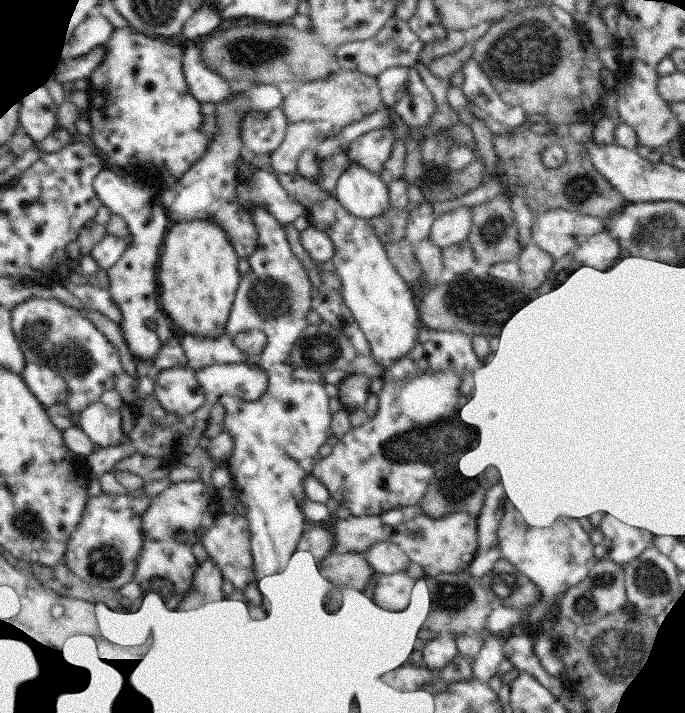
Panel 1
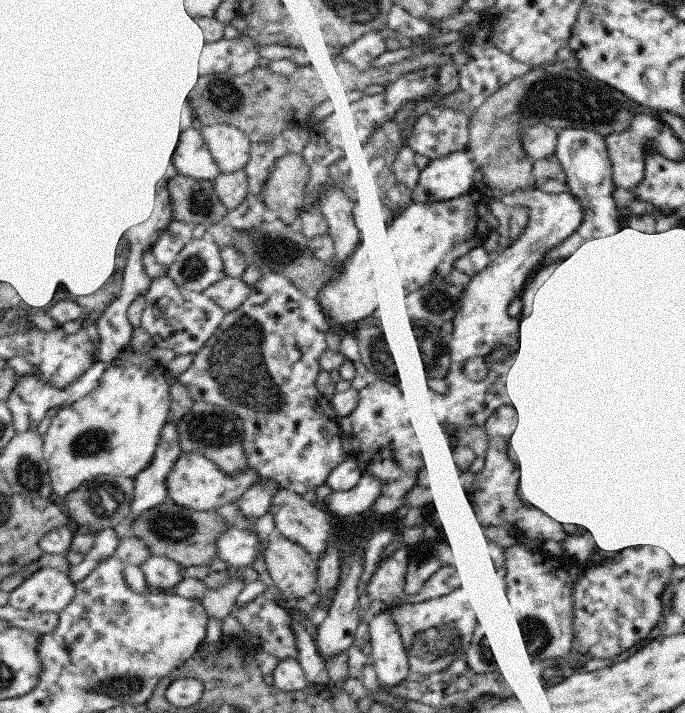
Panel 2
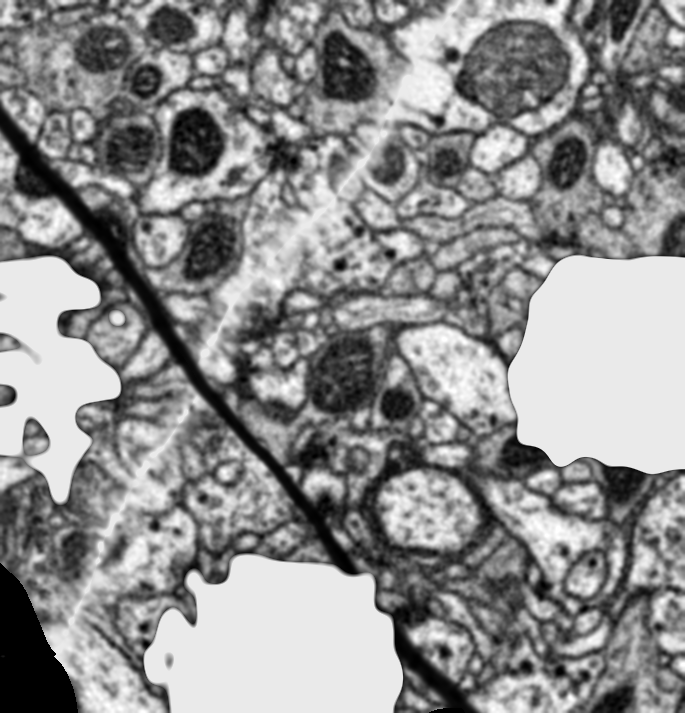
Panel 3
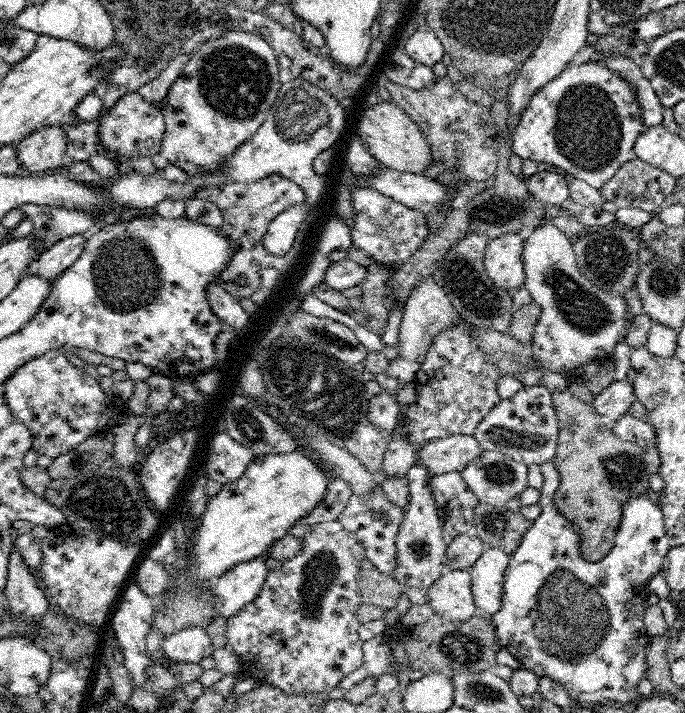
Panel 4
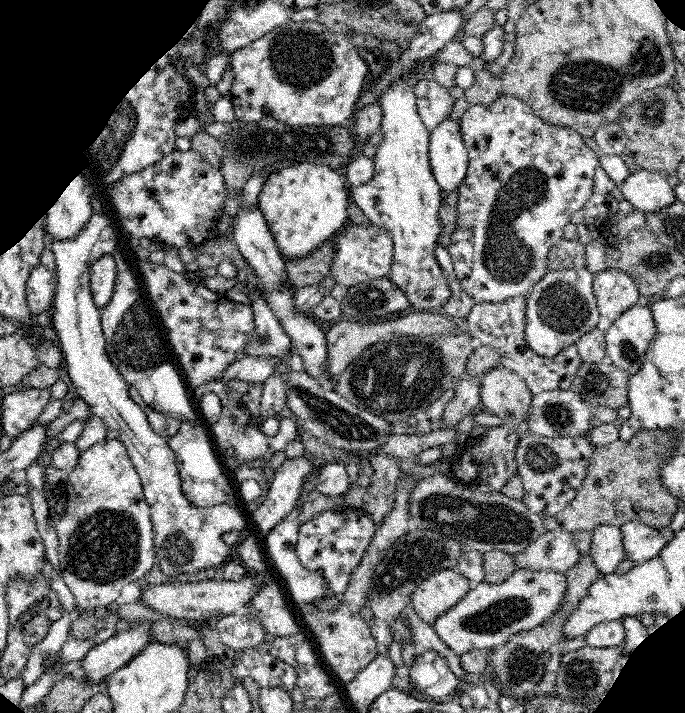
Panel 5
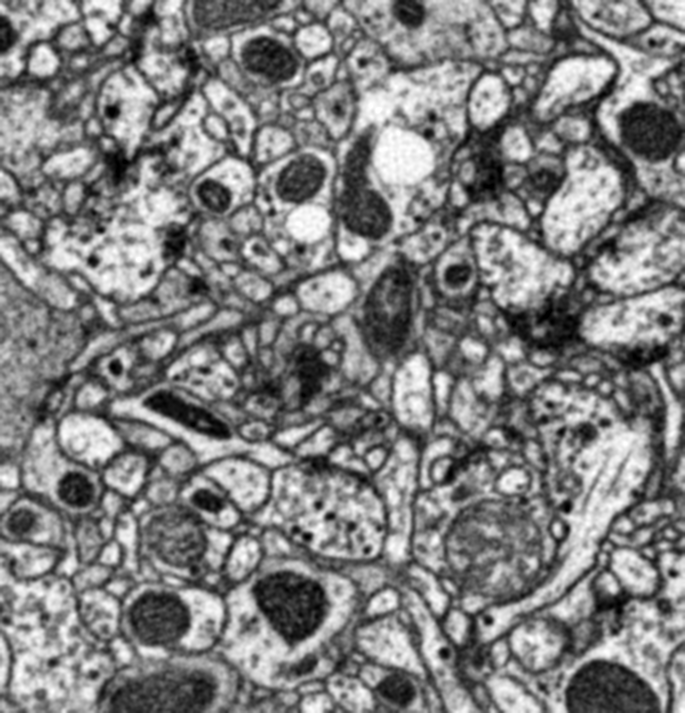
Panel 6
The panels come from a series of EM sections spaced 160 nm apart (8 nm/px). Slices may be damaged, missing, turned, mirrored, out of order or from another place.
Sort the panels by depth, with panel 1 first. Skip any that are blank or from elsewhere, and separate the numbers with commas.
1, 2, 3, 4, 5, 6

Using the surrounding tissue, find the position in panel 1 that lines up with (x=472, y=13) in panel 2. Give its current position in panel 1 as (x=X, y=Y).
(x=402, y=13)

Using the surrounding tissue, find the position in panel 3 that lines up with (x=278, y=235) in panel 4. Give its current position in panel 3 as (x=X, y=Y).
(x=225, y=474)

